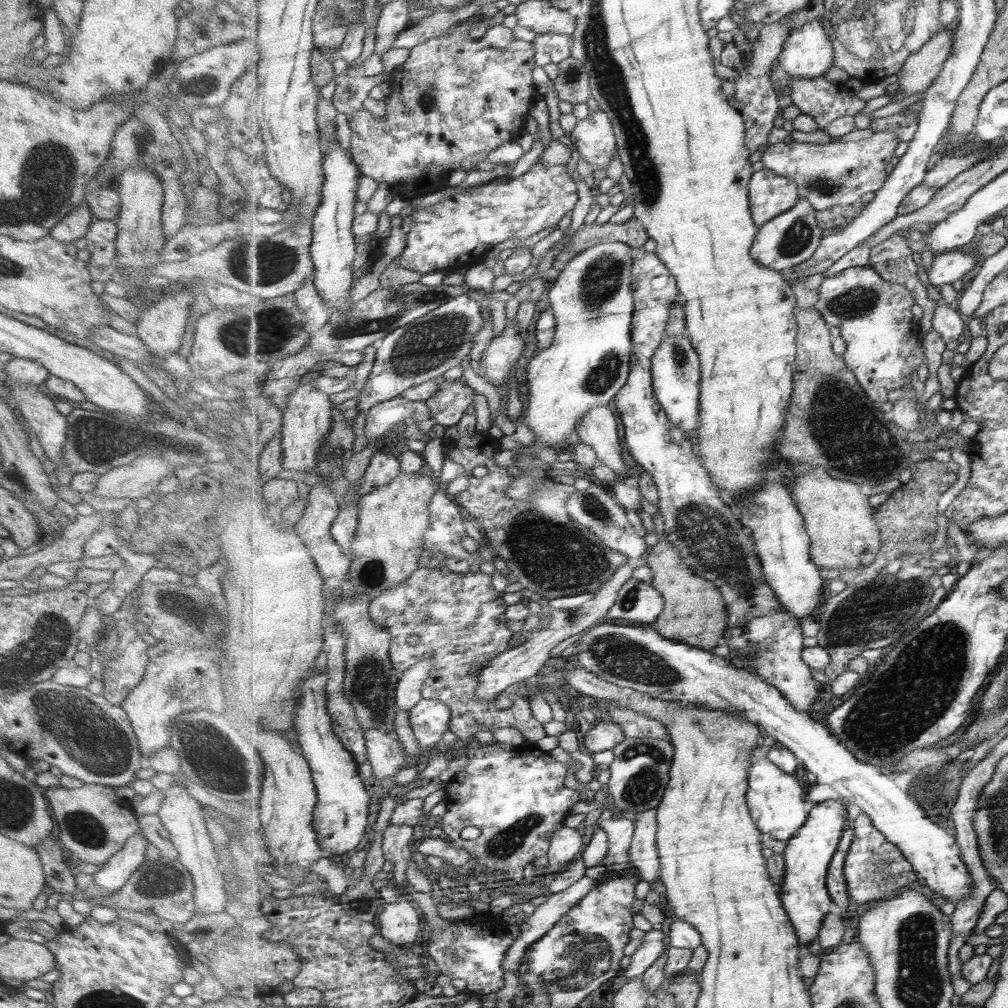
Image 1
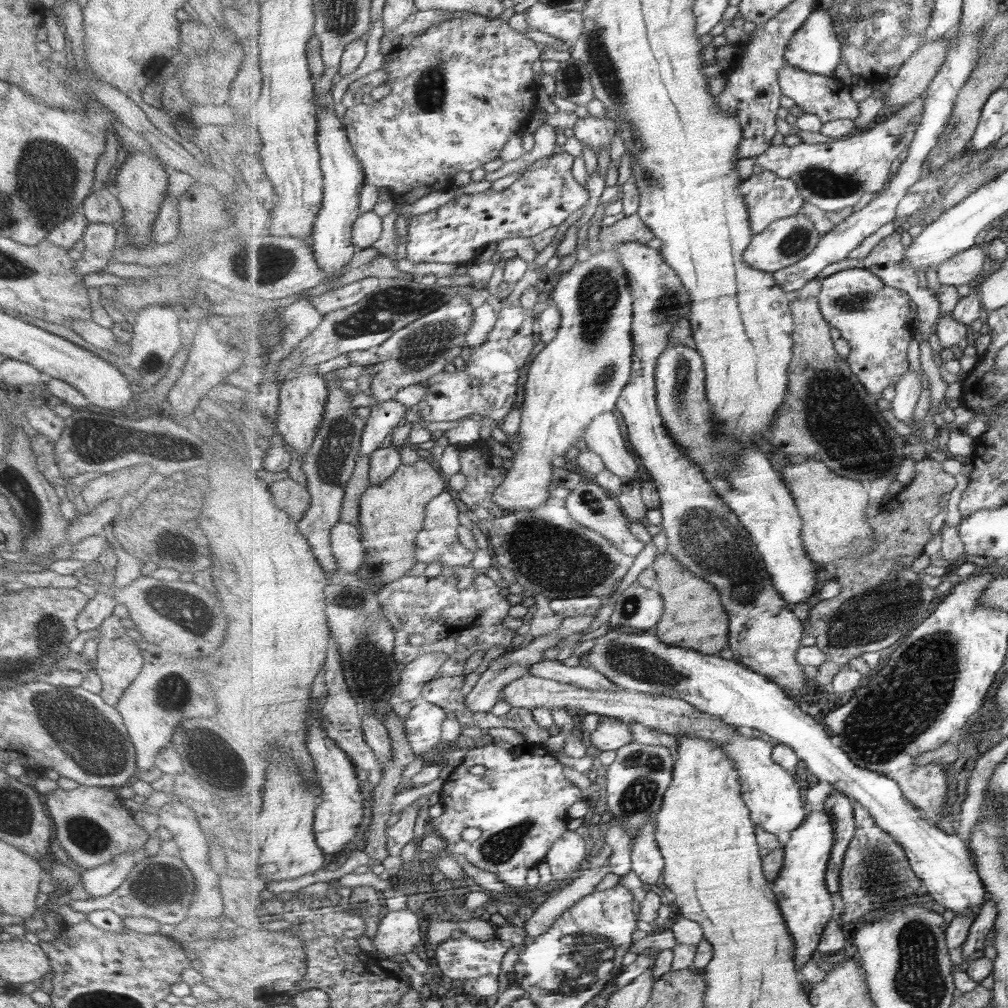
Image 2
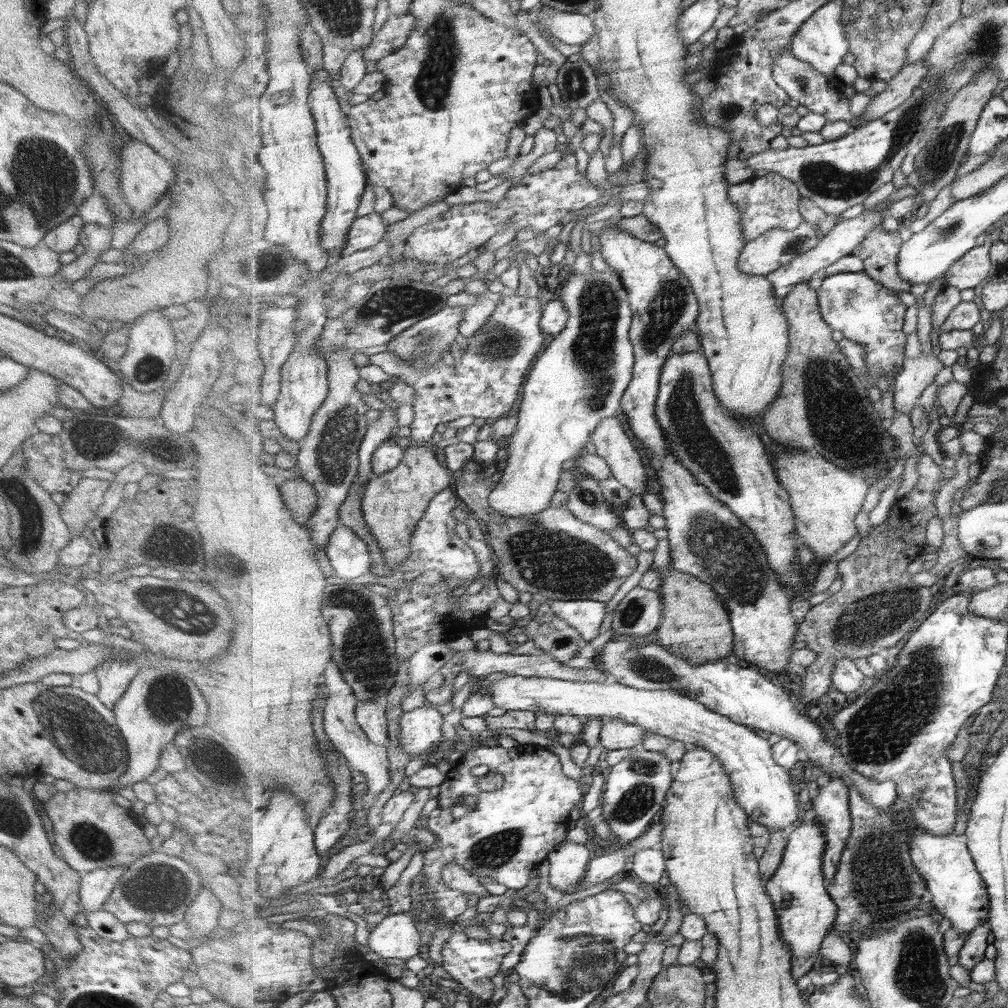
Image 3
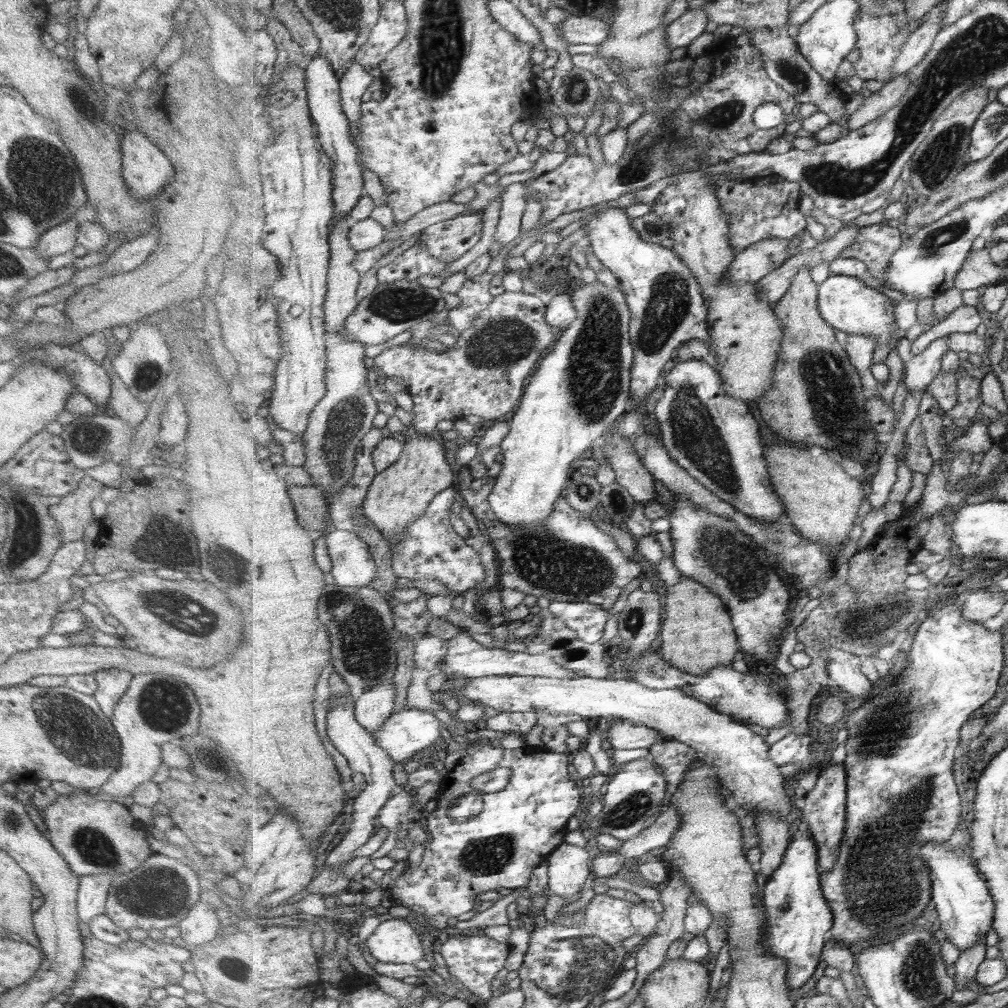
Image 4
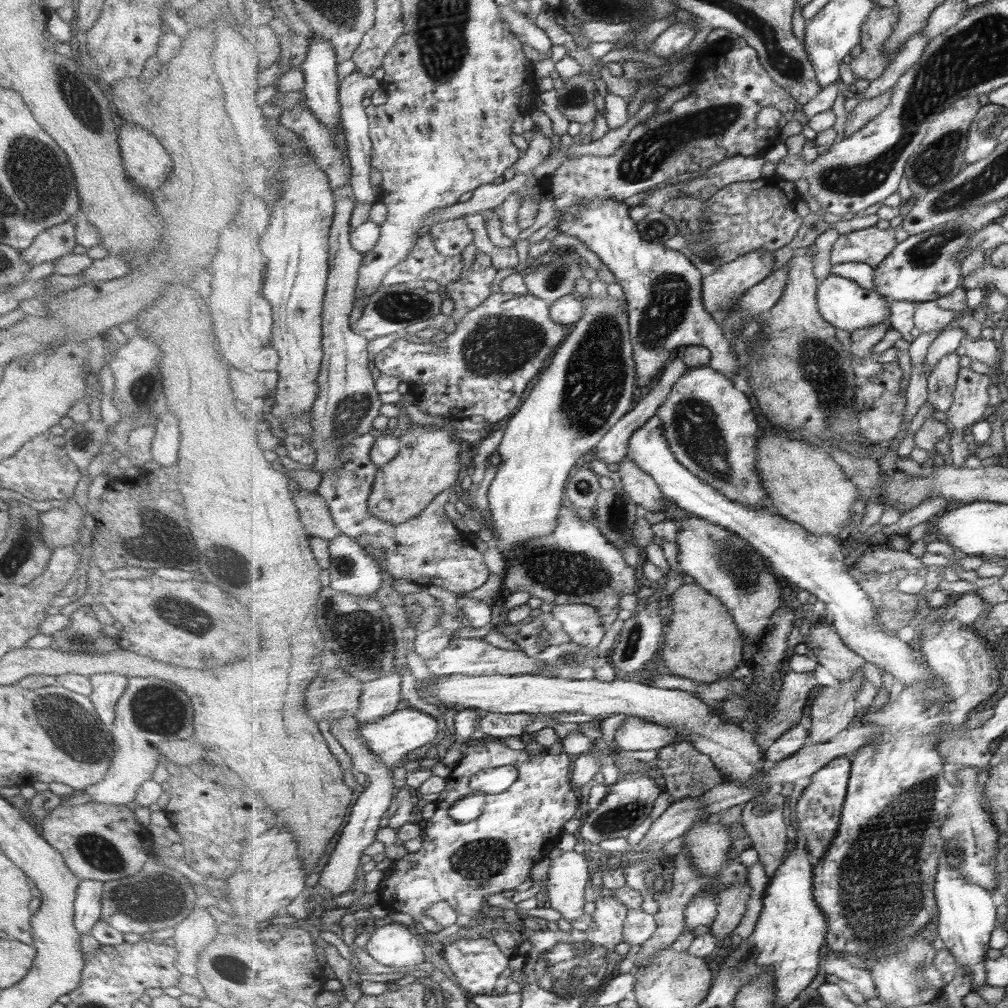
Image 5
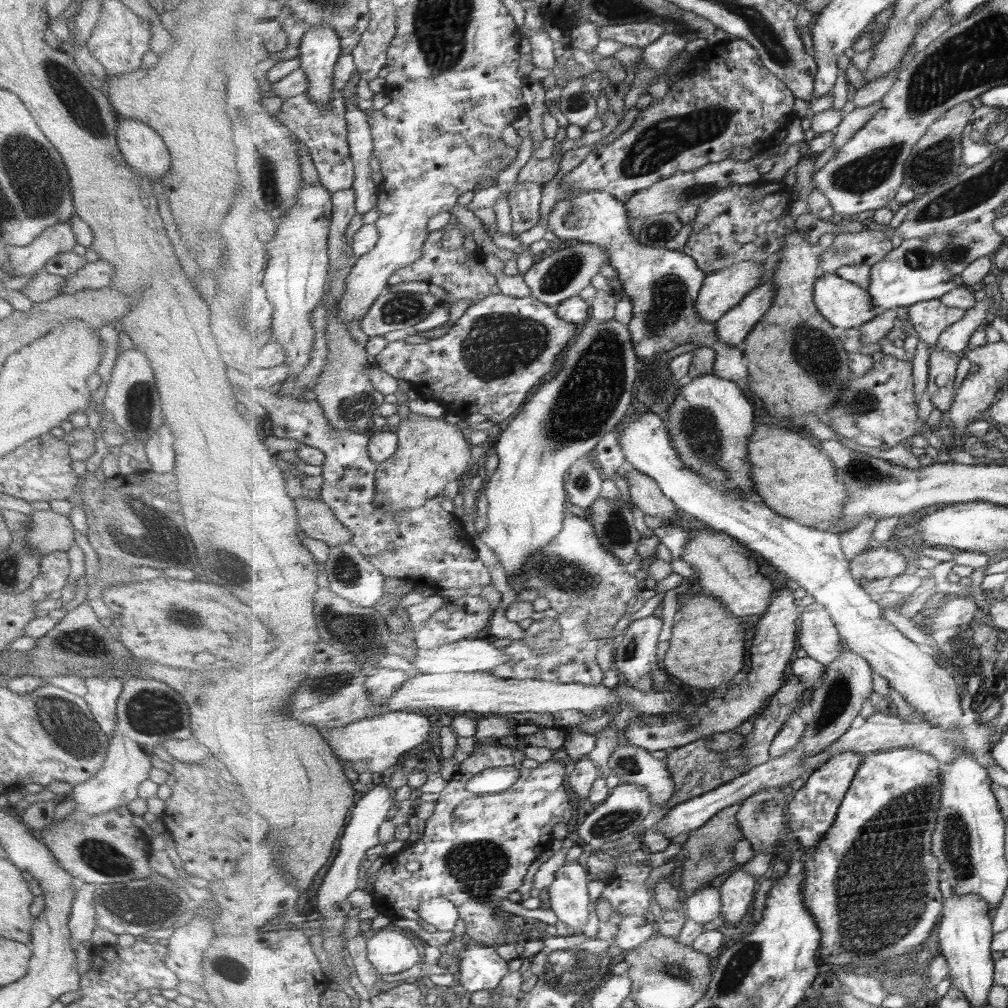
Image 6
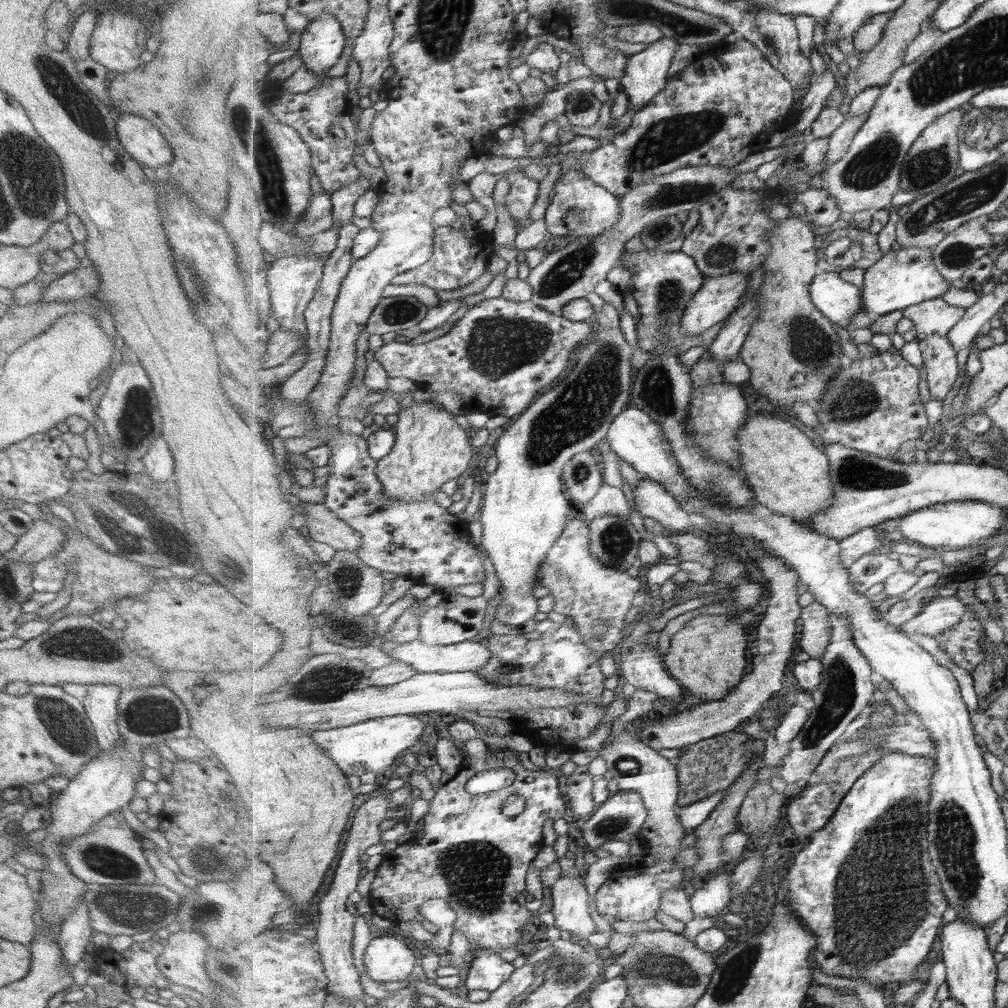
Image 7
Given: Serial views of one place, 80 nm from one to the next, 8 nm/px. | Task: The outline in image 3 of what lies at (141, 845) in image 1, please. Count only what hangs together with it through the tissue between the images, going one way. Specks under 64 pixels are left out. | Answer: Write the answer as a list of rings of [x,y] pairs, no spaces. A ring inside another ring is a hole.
[[[107,867],[78,874],[80,876],[78,904],[85,916],[87,913],[101,909],[102,902],[125,870],[125,867]]]

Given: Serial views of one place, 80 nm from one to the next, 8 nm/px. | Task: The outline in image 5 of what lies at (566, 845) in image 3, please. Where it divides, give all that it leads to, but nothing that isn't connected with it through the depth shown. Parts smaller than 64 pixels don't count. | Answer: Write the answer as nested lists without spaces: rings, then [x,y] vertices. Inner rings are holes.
[[[555,848],[549,854],[549,859],[552,864],[547,870],[547,882],[545,884],[548,898],[551,902],[551,907],[561,913],[561,916],[567,921],[577,920],[581,918],[585,912],[585,888],[590,884],[592,878],[591,862],[587,860],[587,856],[582,852],[575,852],[575,850],[559,850]]]

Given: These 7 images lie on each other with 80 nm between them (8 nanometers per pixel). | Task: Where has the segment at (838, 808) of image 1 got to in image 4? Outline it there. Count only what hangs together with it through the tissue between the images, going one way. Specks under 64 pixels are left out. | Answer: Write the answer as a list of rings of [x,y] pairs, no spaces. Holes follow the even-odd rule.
[[[796,830],[784,855],[783,864],[764,884],[764,905],[767,909],[767,924],[764,945],[768,953],[785,958],[788,962],[788,983],[791,992],[801,993],[803,984],[817,975],[817,966],[823,946],[826,945],[834,925],[834,912],[822,889],[820,862],[817,844],[809,830]]]

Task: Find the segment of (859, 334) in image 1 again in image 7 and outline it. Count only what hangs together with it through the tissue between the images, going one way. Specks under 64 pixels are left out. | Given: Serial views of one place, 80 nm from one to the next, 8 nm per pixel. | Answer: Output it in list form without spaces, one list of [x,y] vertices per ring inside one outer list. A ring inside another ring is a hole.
[[[819,272],[810,293],[813,304],[836,325],[849,326],[851,318],[863,311],[862,288],[846,282],[837,272]]]

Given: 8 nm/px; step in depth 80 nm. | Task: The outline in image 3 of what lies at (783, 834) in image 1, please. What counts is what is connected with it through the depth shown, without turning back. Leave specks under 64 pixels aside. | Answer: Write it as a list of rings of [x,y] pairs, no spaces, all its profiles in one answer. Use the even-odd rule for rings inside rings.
[[[508,675],[501,680],[492,680],[486,686],[477,685],[475,690],[487,689],[490,692],[493,702],[497,708],[509,711],[530,711],[533,713],[547,712],[553,716],[579,716],[581,718],[617,718],[628,724],[635,724],[647,731],[655,734],[661,734],[667,738],[676,739],[683,742],[688,750],[697,748],[705,748],[719,758],[719,762],[723,764],[725,772],[731,778],[733,784],[733,792],[736,793],[741,806],[745,807],[748,815],[752,820],[775,830],[779,828],[787,828],[791,824],[798,824],[799,818],[799,796],[795,786],[791,786],[791,776],[783,766],[777,764],[773,757],[774,744],[770,739],[761,738],[751,727],[743,726],[735,723],[733,720],[724,715],[715,713],[705,704],[701,704],[677,690],[637,690],[632,686],[621,684],[613,679],[606,682],[571,682],[567,680],[555,680],[554,678],[537,678],[526,676]]]

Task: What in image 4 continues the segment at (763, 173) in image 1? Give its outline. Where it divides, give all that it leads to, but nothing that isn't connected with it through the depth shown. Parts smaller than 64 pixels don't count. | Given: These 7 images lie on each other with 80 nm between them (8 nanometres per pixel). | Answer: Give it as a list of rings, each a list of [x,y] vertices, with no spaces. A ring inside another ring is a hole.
[[[770,174],[745,181],[721,179],[718,184],[718,197],[729,222],[729,240],[737,253],[761,240],[793,240],[806,230],[807,215],[800,211],[799,201],[803,194],[798,182]]]

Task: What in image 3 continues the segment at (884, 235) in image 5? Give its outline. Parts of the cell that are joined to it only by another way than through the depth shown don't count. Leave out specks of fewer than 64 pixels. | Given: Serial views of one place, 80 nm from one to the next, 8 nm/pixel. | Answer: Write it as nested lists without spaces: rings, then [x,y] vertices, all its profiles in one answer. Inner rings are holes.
[[[879,225],[851,256],[858,256],[863,261],[863,271],[881,282],[885,288],[911,293],[911,284],[901,278],[897,266],[903,244],[903,238],[897,230],[885,233],[882,225]]]

